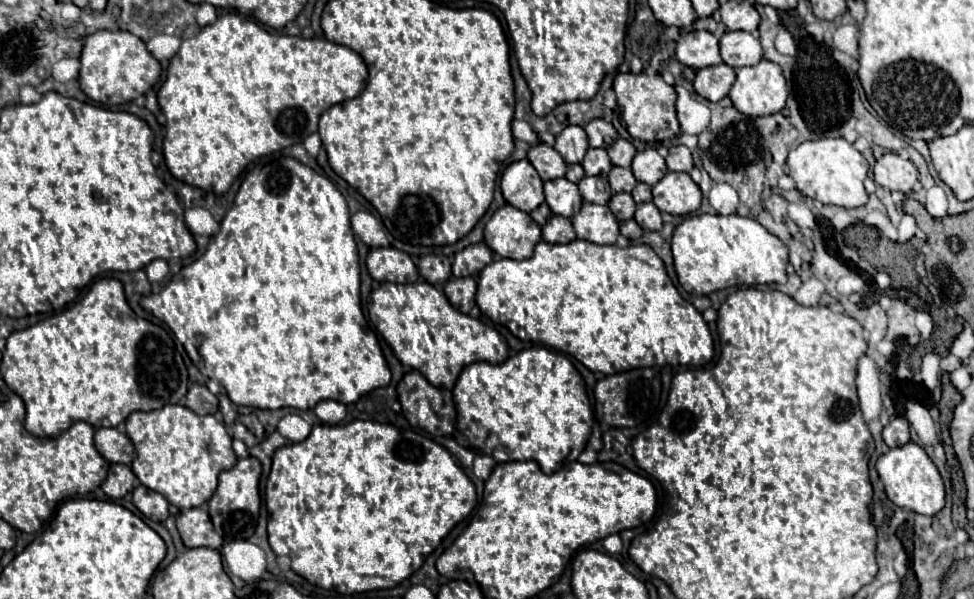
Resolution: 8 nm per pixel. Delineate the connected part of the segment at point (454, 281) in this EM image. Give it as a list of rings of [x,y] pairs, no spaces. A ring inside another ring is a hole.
[[[466,276],[466,278],[450,278],[444,284],[444,294],[450,300],[450,304],[454,304],[454,308],[468,314],[470,308],[474,306],[476,280],[470,278],[470,276]]]

